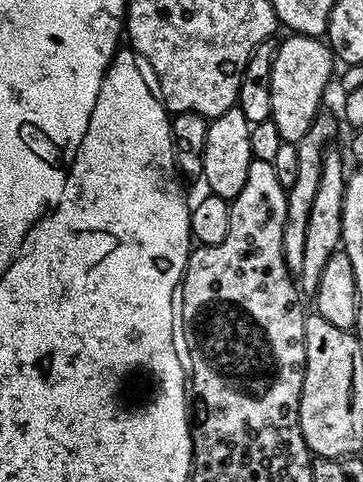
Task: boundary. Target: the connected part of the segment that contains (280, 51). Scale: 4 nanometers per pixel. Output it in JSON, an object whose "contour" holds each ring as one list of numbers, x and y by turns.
{"contour":[[292,33,277,44,270,71,271,121,278,127,281,142,299,143,310,127,321,116,320,100,328,89,332,77,334,58,331,49,319,37]]}

